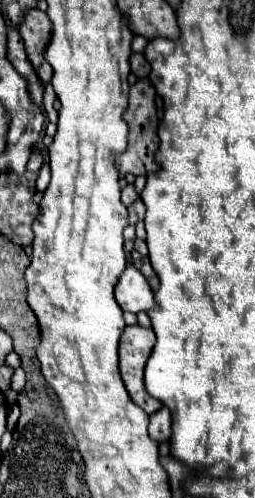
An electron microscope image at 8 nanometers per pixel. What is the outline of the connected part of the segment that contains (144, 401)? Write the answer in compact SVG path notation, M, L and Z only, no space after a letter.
M139 324L127 326L119 340L119 368L123 384L131 400L141 406L147 414L157 412L163 404L149 396L143 384L143 368L155 346L155 332L151 328L141 328Z

